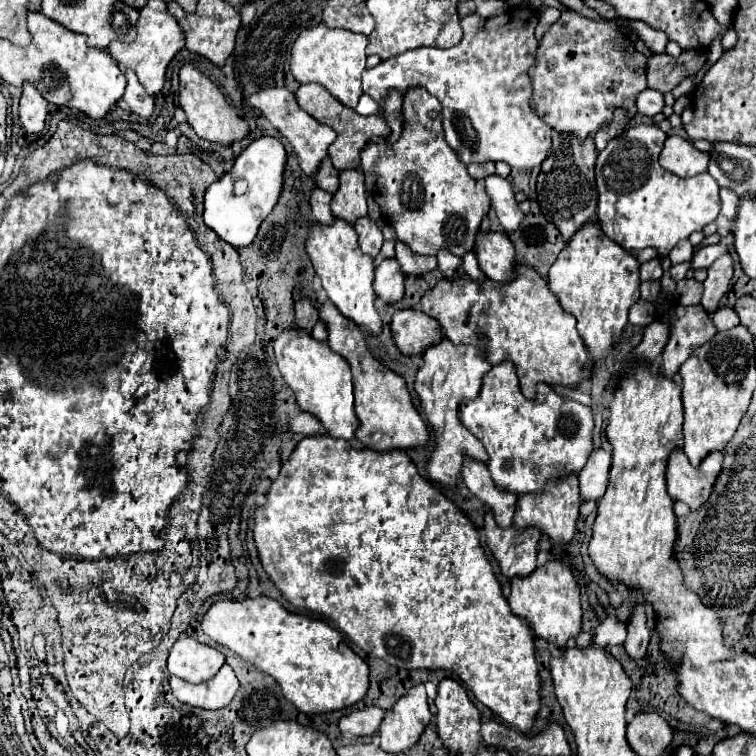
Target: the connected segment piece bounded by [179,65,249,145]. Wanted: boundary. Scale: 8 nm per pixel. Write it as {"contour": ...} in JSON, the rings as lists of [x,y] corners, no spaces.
{"contour":[[[183,65],[179,69],[179,107],[185,111],[187,123],[201,139],[231,145],[235,139],[243,139],[249,133],[249,125],[235,113],[218,87],[207,87],[209,80],[209,77],[199,73],[195,67]]]}

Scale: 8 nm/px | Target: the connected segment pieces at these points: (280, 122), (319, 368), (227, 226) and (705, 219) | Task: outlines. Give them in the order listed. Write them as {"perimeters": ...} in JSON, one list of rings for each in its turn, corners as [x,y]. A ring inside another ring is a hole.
{"perimeters":[[[[267,87],[267,89],[261,89],[259,93],[251,95],[249,97],[249,105],[255,107],[255,109],[261,109],[261,113],[271,121],[271,125],[293,145],[293,151],[299,159],[299,167],[307,173],[307,175],[313,175],[319,167],[319,163],[327,157],[327,147],[335,141],[337,133],[319,123],[317,119],[313,119],[309,113],[305,113],[297,101],[295,101],[295,95],[287,89],[287,87]]],[[[299,327],[281,331],[281,335],[273,341],[273,353],[277,367],[285,383],[293,389],[299,407],[319,417],[331,437],[353,439],[353,433],[357,429],[357,417],[353,411],[351,369],[345,359],[331,351],[327,341],[317,341],[311,337],[311,333],[305,333]]],[[[259,137],[255,139],[237,159],[229,173],[225,173],[219,181],[215,181],[205,191],[205,225],[211,227],[223,241],[233,247],[247,247],[253,243],[261,221],[275,207],[277,197],[281,193],[283,183],[283,167],[285,167],[285,149],[275,137]],[[235,181],[247,181],[247,189],[243,195],[233,193]]],[[[653,125],[629,127],[611,139],[597,155],[599,225],[611,241],[627,251],[655,247],[659,255],[667,255],[677,241],[687,239],[693,231],[701,231],[719,215],[719,185],[709,173],[681,179],[657,163],[665,137],[667,135]]]]}

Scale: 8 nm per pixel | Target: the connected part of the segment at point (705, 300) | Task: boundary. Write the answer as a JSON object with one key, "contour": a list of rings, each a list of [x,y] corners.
{"contour":[[[725,253],[709,267],[709,275],[703,283],[705,291],[703,291],[703,297],[701,297],[701,305],[705,307],[705,311],[713,313],[719,307],[721,297],[727,293],[727,283],[731,279],[731,275],[733,275],[733,261]]]}

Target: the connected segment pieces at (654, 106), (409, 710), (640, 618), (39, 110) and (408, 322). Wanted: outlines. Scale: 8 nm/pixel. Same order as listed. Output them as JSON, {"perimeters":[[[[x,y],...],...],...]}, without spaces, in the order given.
{"perimeters":[[[[653,89],[641,91],[641,95],[637,95],[637,99],[635,99],[637,111],[639,111],[641,115],[647,115],[647,117],[653,117],[653,115],[661,113],[663,105],[665,105],[665,103],[663,103],[663,95],[657,93],[657,91],[653,91]]],[[[417,685],[407,695],[403,695],[391,711],[387,711],[379,729],[381,749],[389,753],[409,751],[419,741],[429,721],[431,711],[425,687]]],[[[635,605],[633,613],[627,623],[627,641],[625,641],[625,651],[633,659],[645,657],[645,649],[649,643],[649,625],[647,625],[647,611],[645,605]]],[[[23,83],[23,95],[19,101],[19,119],[21,125],[29,133],[39,133],[45,125],[47,117],[47,101],[39,91],[33,87],[33,83]]],[[[403,309],[393,315],[391,333],[397,349],[405,357],[423,355],[425,349],[433,347],[443,339],[443,331],[439,323],[417,309]]]]}

